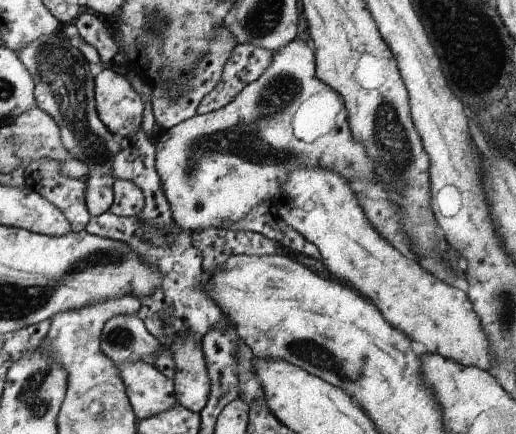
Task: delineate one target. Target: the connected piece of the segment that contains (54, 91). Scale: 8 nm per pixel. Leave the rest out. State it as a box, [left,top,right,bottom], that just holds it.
[18,34,120,217]

